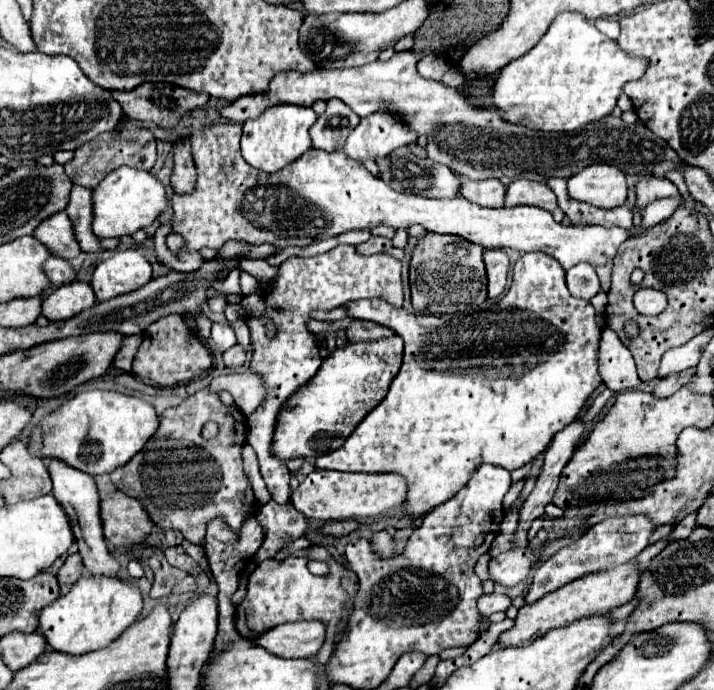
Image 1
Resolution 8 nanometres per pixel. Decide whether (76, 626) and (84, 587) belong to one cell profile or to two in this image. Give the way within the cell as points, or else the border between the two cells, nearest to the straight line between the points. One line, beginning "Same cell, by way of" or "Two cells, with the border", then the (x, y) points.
Same cell, by way of (77, 606)

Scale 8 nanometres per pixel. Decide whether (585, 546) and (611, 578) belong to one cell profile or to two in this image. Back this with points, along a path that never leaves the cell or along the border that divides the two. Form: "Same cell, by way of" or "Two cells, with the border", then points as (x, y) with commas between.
Two cells, with the border (530, 604), (535, 603), (544, 595), (563, 587), (567, 582), (575, 581), (588, 573), (597, 573), (598, 571), (611, 569), (628, 561), (635, 560)

